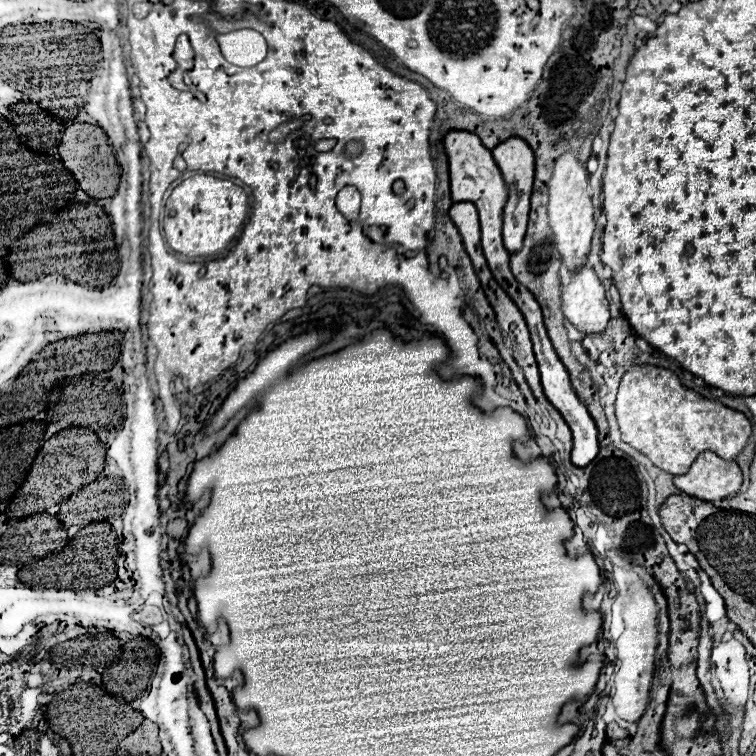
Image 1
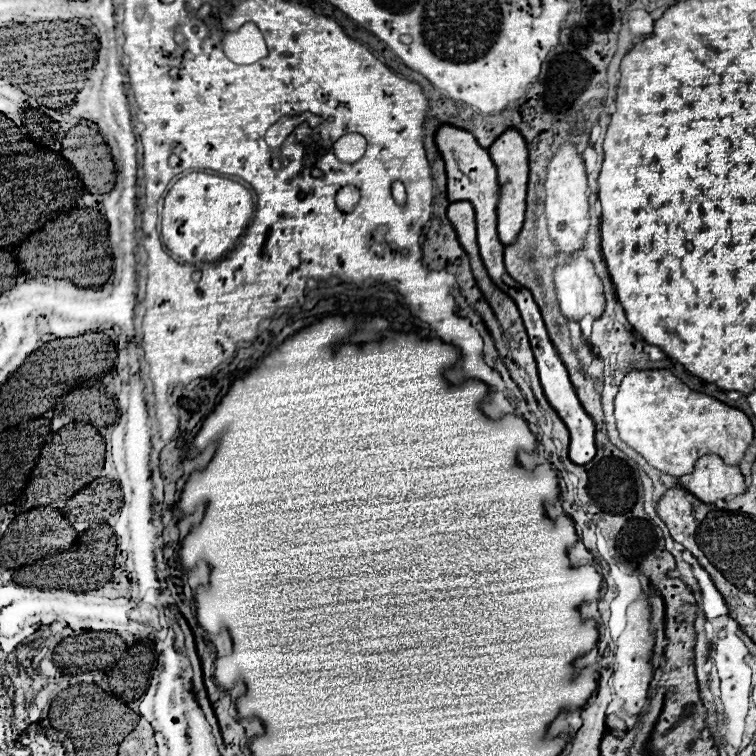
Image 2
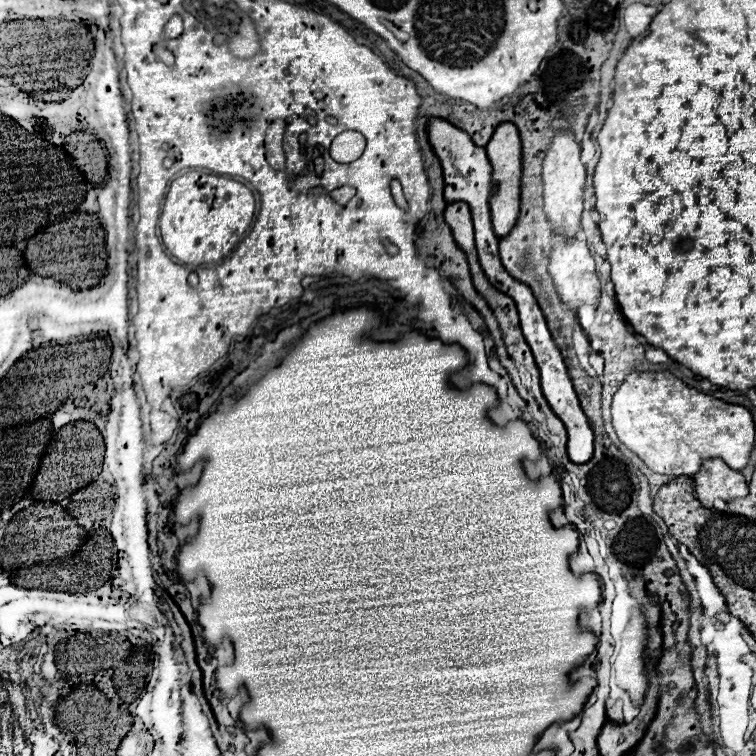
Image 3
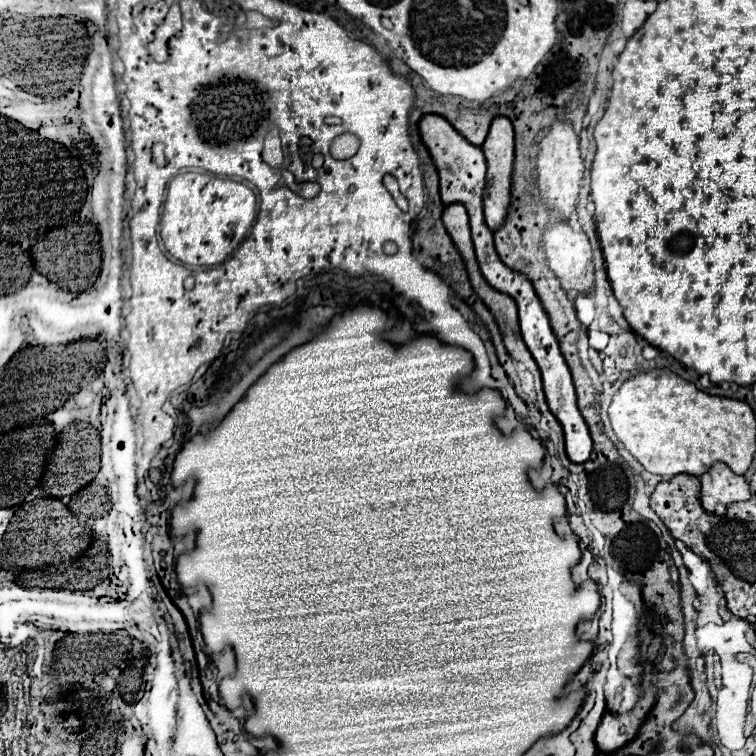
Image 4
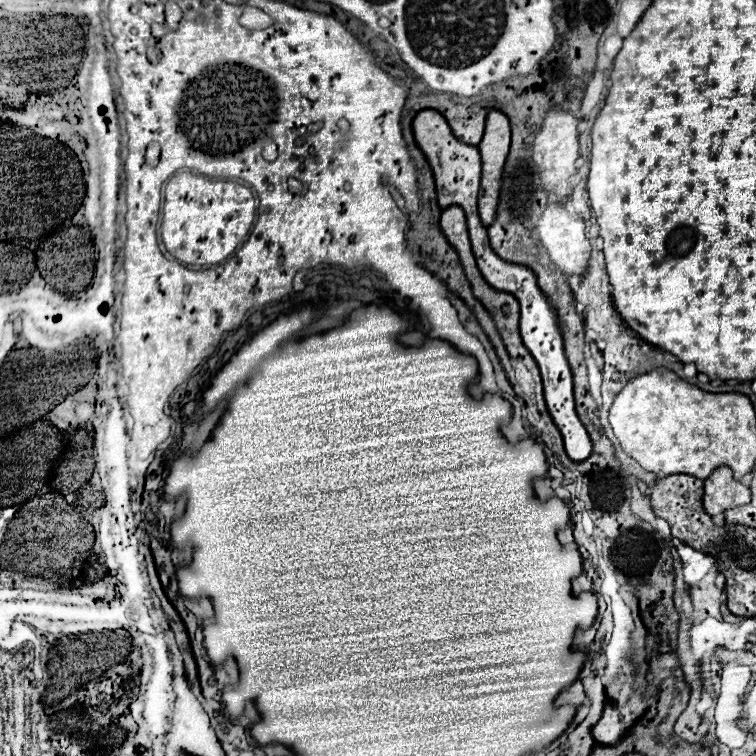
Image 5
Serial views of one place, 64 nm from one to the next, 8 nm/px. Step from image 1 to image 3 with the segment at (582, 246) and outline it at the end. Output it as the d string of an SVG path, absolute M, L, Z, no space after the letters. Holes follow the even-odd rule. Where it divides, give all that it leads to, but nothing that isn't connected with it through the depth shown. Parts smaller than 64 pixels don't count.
M558 130L550 142L550 148L542 162L542 180L544 180L544 212L552 224L552 232L564 234L568 238L576 236L580 230L580 218L584 210L582 188L586 184L584 164L580 162L580 144L574 140L570 130Z

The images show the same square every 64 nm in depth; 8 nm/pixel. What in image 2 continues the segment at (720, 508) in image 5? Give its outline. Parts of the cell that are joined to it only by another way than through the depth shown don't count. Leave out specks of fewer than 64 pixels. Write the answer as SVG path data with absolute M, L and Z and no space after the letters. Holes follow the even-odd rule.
M720 456L700 458L694 472L688 476L680 476L678 484L690 490L704 504L714 504L716 500L746 492L740 468L724 464Z

